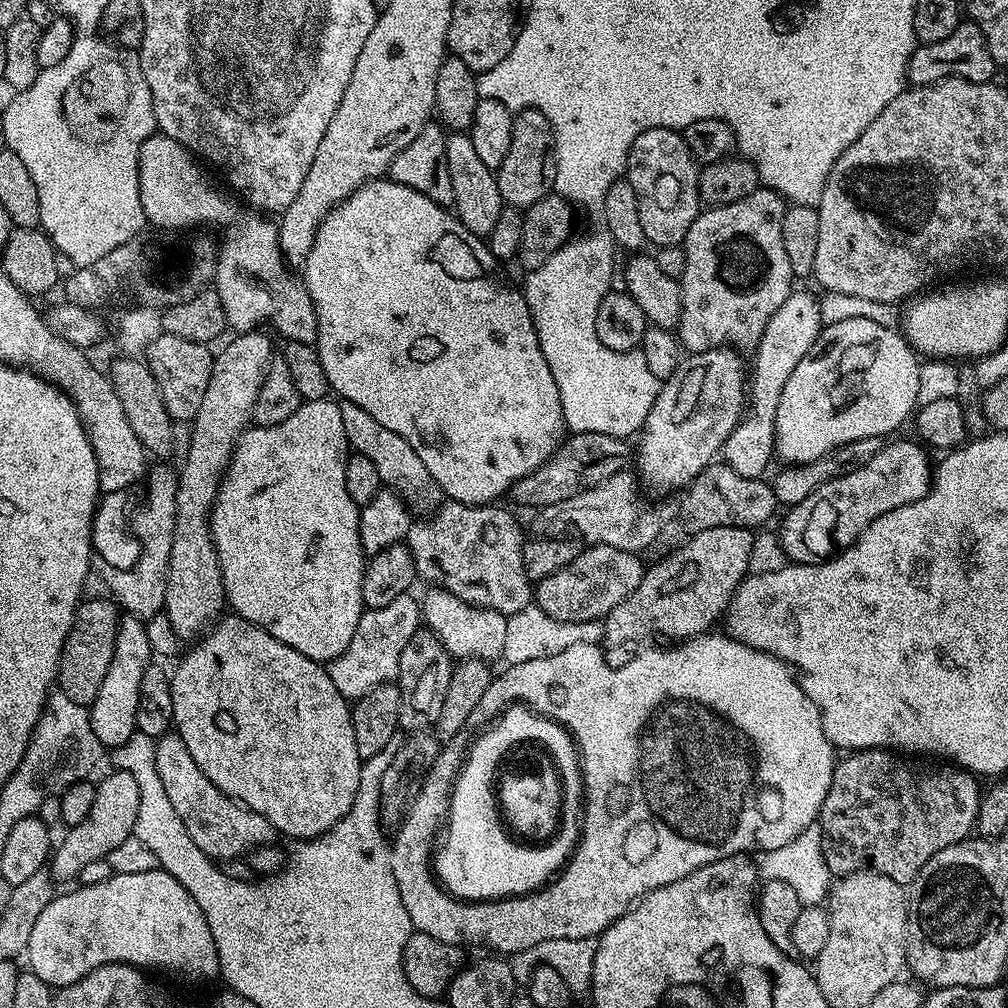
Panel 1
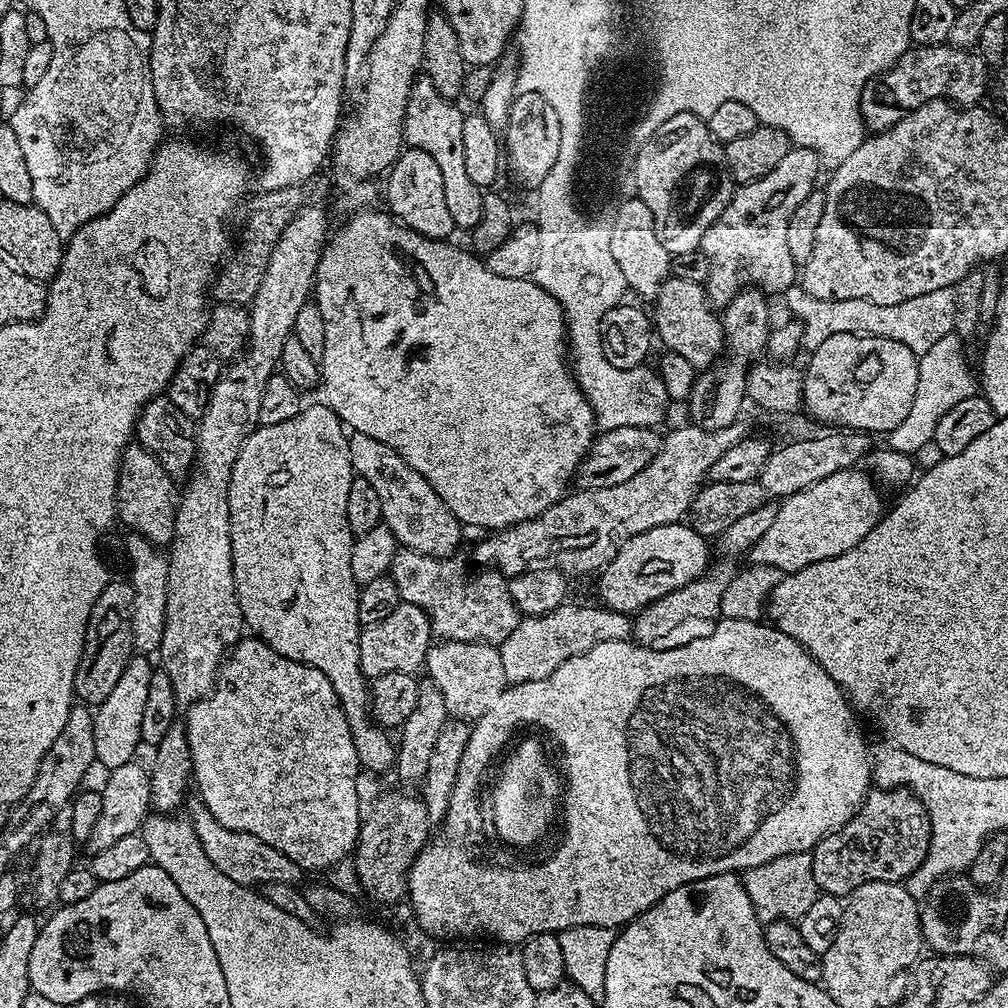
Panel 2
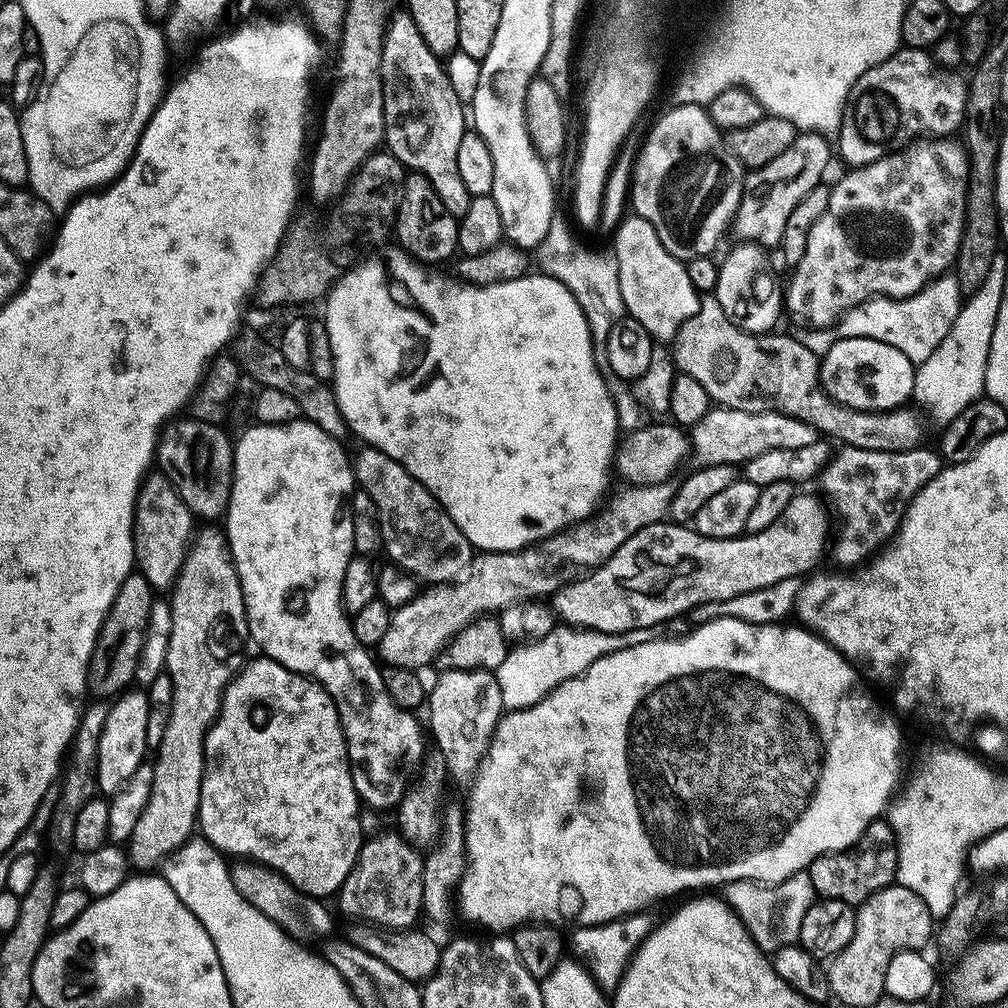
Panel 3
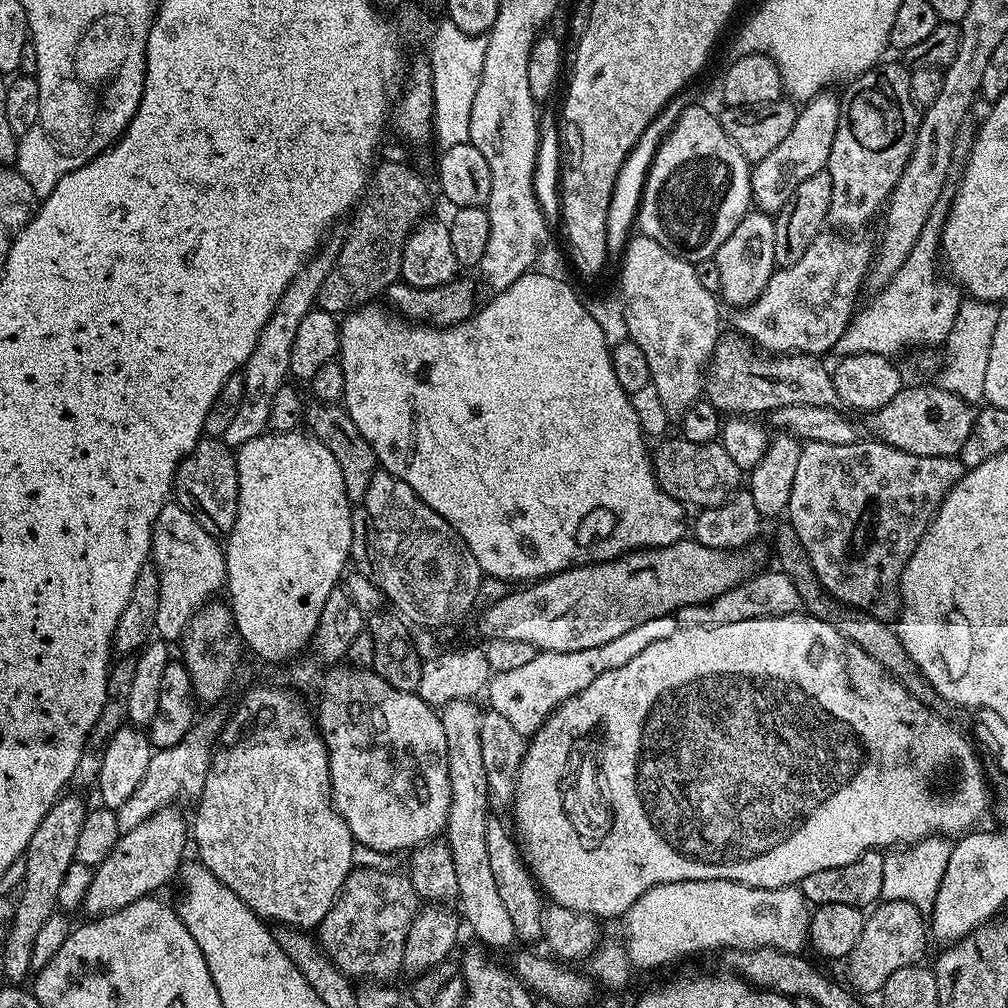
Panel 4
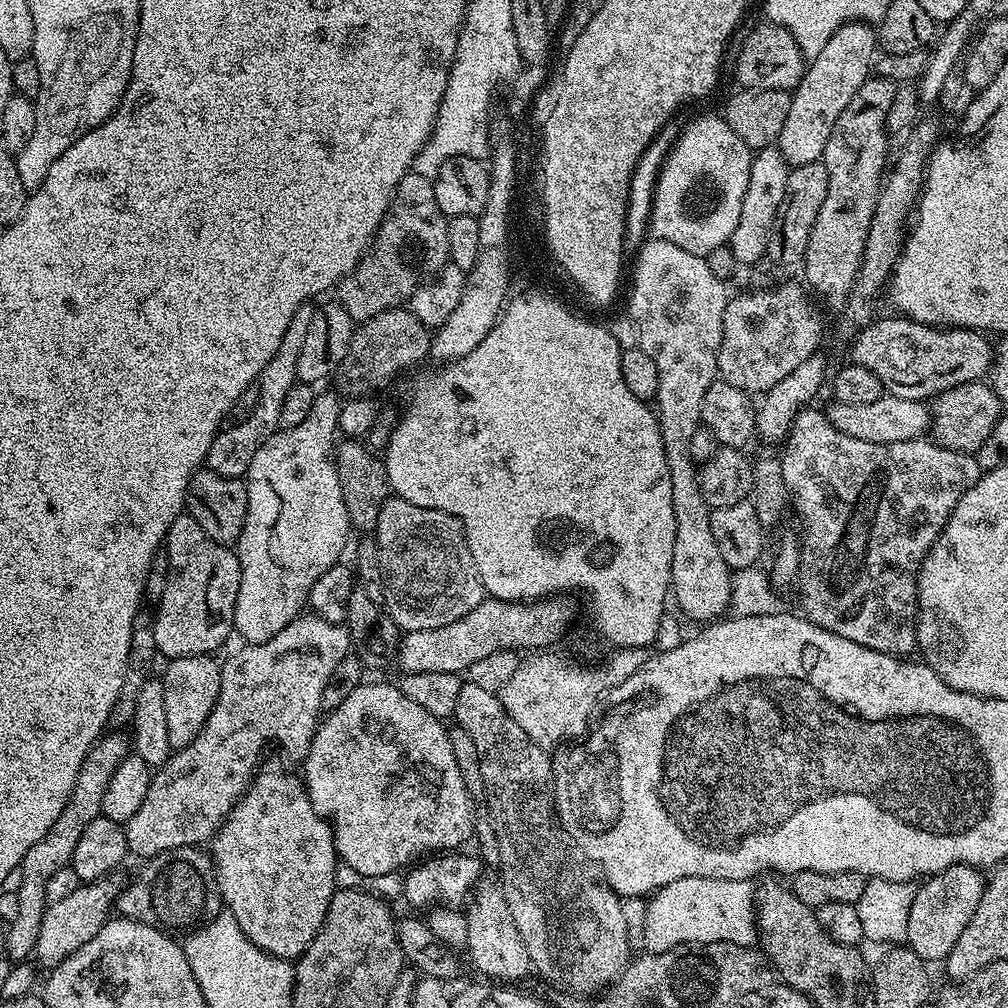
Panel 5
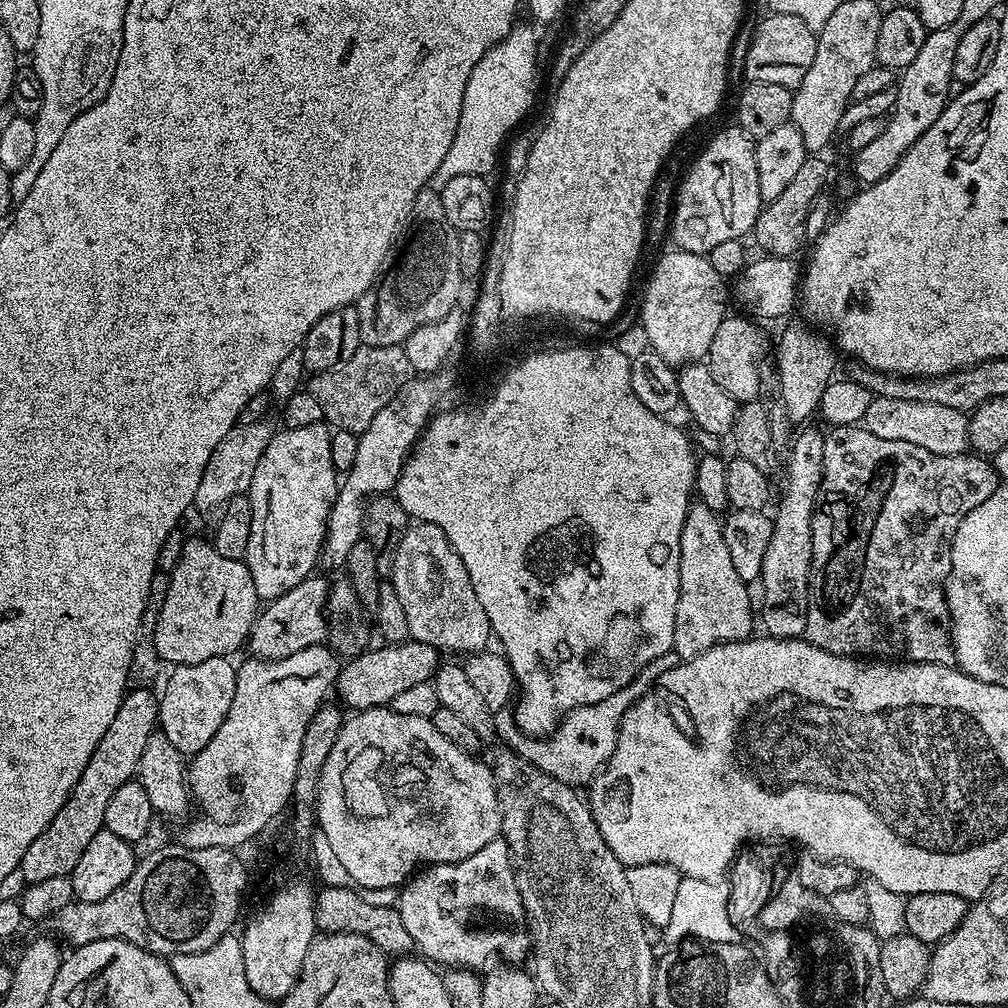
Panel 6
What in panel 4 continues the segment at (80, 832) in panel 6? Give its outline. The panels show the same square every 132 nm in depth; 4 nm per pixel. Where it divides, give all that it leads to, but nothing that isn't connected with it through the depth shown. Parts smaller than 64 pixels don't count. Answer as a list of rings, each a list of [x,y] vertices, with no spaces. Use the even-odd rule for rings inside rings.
[[[61,795],[56,805],[48,811],[46,818],[38,822],[34,838],[30,838],[23,856],[26,858],[26,874],[15,897],[16,913],[9,928],[9,936],[2,945],[2,959],[6,962],[6,977],[12,982],[29,979],[30,954],[34,954],[34,938],[40,933],[46,918],[58,908],[58,886],[66,878],[66,870],[74,863],[74,846],[78,843],[78,833],[89,809],[80,796]]]

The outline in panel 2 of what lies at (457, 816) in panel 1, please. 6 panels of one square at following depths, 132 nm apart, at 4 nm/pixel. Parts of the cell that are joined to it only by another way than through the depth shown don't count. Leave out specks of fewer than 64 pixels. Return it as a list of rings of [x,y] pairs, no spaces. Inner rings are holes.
[[[534,738],[514,744],[501,762],[492,786],[490,820],[491,823],[493,820],[502,841],[518,848],[528,848],[549,832],[554,822],[552,809],[555,806],[557,809],[563,801],[564,780],[561,773],[552,768],[545,750]]]

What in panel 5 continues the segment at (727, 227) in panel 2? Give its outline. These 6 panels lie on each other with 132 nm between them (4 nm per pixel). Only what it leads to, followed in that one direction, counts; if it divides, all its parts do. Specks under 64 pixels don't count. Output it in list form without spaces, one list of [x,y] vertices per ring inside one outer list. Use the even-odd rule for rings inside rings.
[[[857,22],[843,24],[832,35],[830,42],[826,42],[826,46],[822,46],[822,50],[811,57],[802,82],[792,92],[790,111],[786,114],[778,141],[779,152],[789,166],[797,168],[823,157],[826,142],[830,142],[830,134],[834,134],[834,122],[838,122],[838,114],[850,106],[850,98],[854,98],[854,94],[858,94],[861,86],[870,79],[877,52],[877,29],[873,25]]]

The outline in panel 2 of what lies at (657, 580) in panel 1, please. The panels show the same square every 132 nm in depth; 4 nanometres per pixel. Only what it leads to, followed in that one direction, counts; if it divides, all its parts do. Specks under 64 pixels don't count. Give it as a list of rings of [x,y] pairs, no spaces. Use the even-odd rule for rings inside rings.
[[[766,502],[758,506],[758,510],[738,518],[738,522],[733,522],[731,526],[726,526],[724,533],[718,538],[718,544],[721,554],[728,560],[720,560],[717,564],[715,561],[708,571],[694,582],[658,598],[641,612],[635,613],[632,625],[635,643],[653,650],[675,650],[678,646],[691,644],[693,640],[709,636],[721,619],[723,595],[738,571],[738,564],[732,560],[738,559],[739,556],[747,557],[751,553],[754,542],[758,542],[758,538],[762,538],[762,533],[773,524],[779,509],[779,503]]]

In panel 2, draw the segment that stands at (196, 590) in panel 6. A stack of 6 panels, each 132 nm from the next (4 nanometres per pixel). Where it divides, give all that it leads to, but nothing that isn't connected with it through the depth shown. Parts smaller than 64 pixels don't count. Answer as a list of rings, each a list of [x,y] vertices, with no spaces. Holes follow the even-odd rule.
[[[138,442],[129,443],[120,453],[120,473],[116,483],[116,507],[119,523],[124,523],[132,532],[137,532],[141,541],[153,546],[171,545],[174,534],[174,518],[178,503],[178,484]]]

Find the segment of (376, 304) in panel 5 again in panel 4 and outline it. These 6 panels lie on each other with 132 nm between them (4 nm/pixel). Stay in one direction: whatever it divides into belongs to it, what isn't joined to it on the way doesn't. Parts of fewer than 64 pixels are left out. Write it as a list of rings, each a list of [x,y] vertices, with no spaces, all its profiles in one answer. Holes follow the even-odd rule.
[[[388,164],[384,169],[375,173],[370,187],[355,213],[356,225],[343,241],[336,264],[332,272],[326,274],[324,289],[320,291],[319,307],[333,314],[347,314],[365,304],[375,301],[376,295],[387,293],[391,284],[400,280],[400,267],[402,266],[402,250],[406,246],[408,236],[417,223],[425,219],[428,208],[428,184],[408,164]]]

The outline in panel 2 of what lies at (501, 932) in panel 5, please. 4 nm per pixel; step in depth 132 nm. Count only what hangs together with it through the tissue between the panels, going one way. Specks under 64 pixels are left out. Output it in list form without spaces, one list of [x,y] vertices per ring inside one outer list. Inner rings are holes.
[[[442,640],[433,643],[424,659],[424,668],[428,672],[427,679],[442,694],[449,717],[457,720],[475,722],[494,706],[494,698],[506,690],[500,649],[495,644],[482,644],[479,640]]]

